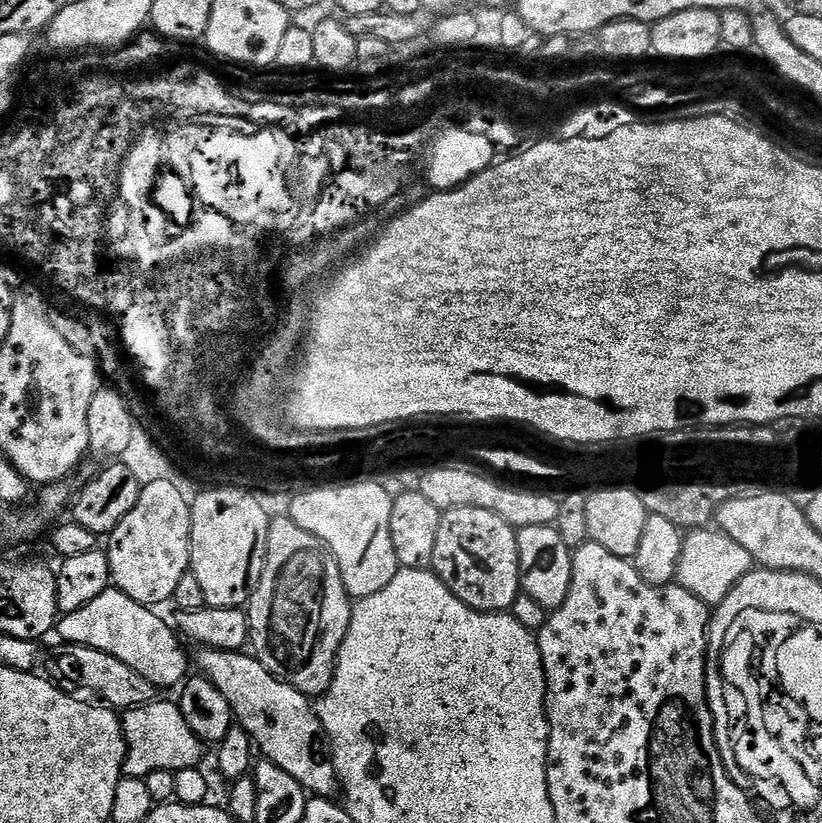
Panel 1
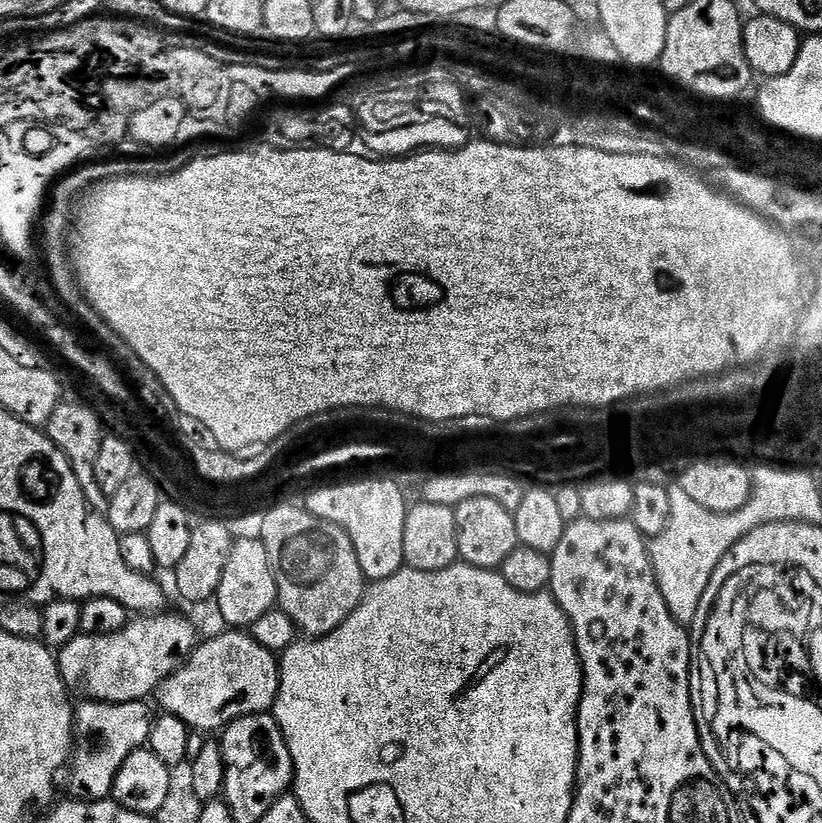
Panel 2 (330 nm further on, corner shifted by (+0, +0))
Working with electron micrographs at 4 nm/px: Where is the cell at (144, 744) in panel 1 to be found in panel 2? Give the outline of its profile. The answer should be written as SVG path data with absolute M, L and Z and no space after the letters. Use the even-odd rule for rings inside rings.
M80 702L74 708L74 755L70 760L72 777L68 780L69 797L94 801L107 800L112 795L112 787L116 781L118 770L130 758L130 754L141 751L148 743L148 735L152 729L154 712L148 709L144 702L135 704L97 704L95 702Z

